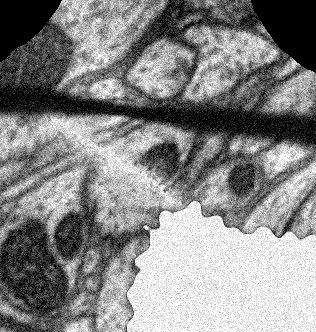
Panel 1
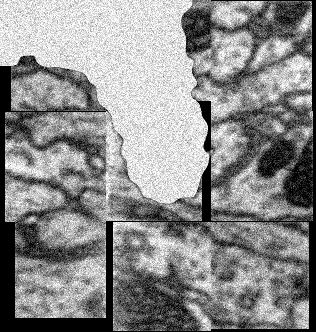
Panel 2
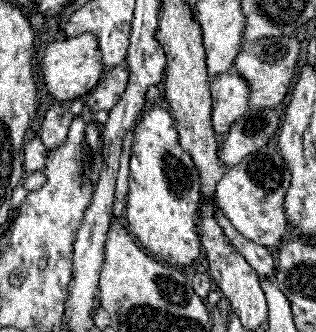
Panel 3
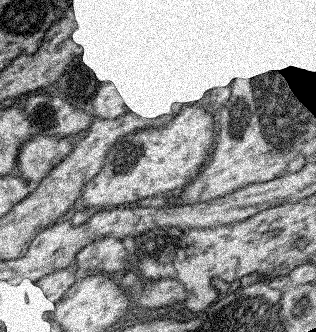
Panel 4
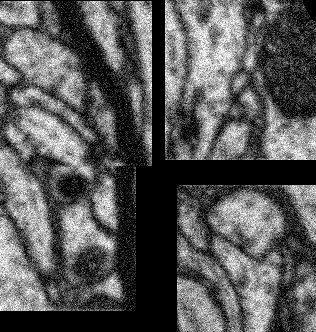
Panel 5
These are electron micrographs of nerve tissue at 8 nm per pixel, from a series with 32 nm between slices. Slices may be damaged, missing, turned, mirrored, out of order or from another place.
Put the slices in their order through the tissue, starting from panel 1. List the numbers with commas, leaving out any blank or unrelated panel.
1, 5, 3, 4, 2

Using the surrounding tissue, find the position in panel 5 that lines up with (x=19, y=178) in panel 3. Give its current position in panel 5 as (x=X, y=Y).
(x=254, y=76)

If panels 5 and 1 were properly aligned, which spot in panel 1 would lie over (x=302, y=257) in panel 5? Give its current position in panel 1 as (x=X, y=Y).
(x=182, y=7)

